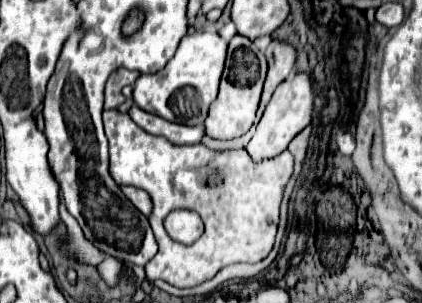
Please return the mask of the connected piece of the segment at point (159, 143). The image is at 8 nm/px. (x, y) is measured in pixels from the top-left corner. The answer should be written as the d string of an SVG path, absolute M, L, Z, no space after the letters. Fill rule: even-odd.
M117 109L103 111L105 135L109 139L109 173L119 185L133 185L151 195L153 211L149 215L149 223L159 243L159 253L145 265L147 279L163 279L173 287L195 287L211 277L215 277L223 267L233 263L257 263L269 255L275 243L277 221L279 221L279 203L283 197L283 189L293 173L293 155L283 151L275 159L265 159L259 163L251 163L247 159L247 151L211 151L205 145L173 145L163 137L155 137L145 133L135 121ZM173 209L193 209L201 215L205 231L193 245L181 245L173 241L165 229L163 219Z

